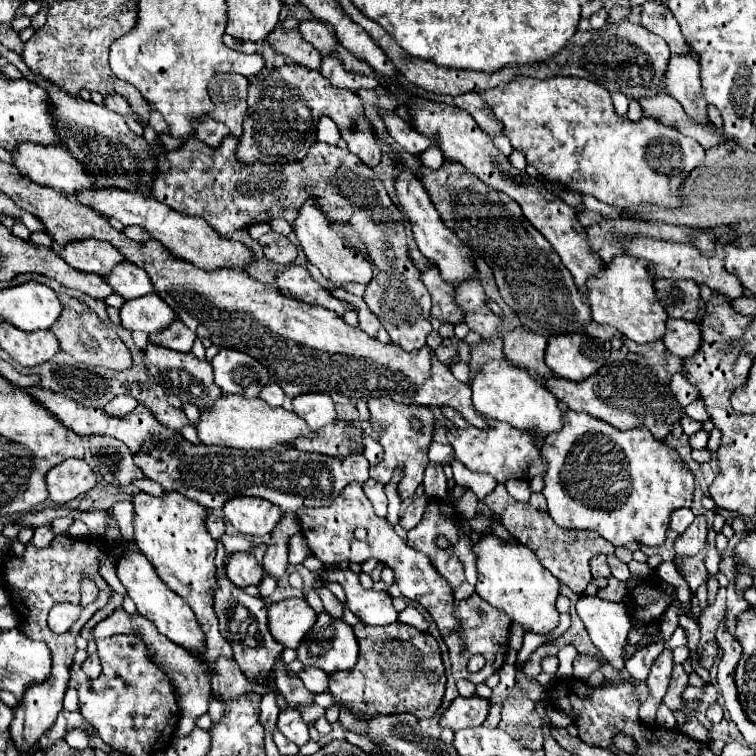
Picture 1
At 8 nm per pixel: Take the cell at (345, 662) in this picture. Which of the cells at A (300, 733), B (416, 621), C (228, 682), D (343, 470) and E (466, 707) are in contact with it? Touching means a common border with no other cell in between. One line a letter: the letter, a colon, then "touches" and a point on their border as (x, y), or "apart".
A: apart
B: apart
C: apart
D: apart
E: apart

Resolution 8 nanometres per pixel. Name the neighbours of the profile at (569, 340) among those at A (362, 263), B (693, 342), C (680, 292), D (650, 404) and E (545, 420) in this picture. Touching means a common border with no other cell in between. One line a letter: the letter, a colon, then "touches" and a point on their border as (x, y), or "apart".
A: apart
B: apart
C: apart
D: touches (580, 379)
E: apart

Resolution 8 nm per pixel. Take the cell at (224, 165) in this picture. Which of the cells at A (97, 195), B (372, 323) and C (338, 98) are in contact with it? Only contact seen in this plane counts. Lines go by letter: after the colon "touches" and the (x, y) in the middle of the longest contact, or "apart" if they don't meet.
A: touches (190, 215)
B: touches (377, 319)
C: touches (299, 160)

